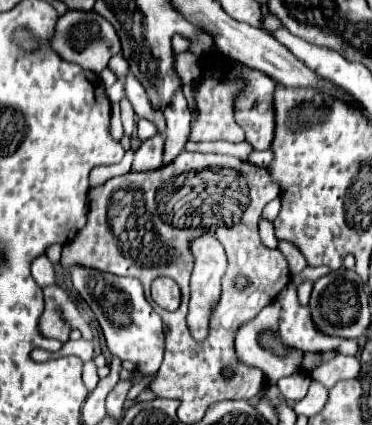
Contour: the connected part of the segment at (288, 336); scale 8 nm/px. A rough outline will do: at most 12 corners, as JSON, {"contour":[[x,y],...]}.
{"contour":[[290,282],[276,302],[282,306],[278,334],[302,352],[356,356],[356,340],[316,330],[310,308],[298,302]]}

